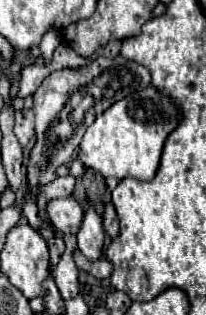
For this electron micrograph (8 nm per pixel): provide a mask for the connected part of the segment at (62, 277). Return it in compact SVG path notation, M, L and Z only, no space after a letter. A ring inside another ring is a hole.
M62 235L62 239L66 243L66 249L62 253L62 259L54 267L52 275L54 275L54 283L56 283L62 299L72 299L78 295L78 269L76 269L76 263L72 259L78 245L76 245L74 235Z

